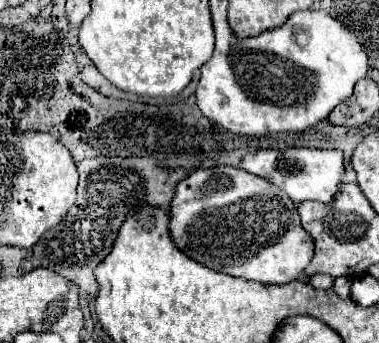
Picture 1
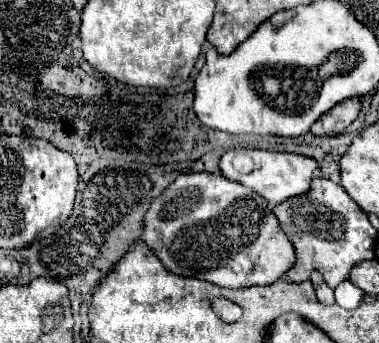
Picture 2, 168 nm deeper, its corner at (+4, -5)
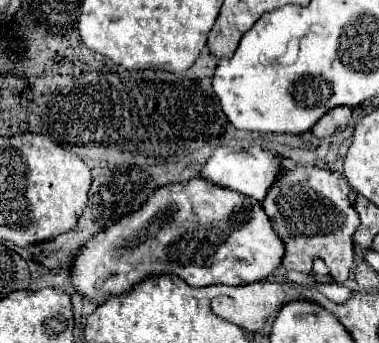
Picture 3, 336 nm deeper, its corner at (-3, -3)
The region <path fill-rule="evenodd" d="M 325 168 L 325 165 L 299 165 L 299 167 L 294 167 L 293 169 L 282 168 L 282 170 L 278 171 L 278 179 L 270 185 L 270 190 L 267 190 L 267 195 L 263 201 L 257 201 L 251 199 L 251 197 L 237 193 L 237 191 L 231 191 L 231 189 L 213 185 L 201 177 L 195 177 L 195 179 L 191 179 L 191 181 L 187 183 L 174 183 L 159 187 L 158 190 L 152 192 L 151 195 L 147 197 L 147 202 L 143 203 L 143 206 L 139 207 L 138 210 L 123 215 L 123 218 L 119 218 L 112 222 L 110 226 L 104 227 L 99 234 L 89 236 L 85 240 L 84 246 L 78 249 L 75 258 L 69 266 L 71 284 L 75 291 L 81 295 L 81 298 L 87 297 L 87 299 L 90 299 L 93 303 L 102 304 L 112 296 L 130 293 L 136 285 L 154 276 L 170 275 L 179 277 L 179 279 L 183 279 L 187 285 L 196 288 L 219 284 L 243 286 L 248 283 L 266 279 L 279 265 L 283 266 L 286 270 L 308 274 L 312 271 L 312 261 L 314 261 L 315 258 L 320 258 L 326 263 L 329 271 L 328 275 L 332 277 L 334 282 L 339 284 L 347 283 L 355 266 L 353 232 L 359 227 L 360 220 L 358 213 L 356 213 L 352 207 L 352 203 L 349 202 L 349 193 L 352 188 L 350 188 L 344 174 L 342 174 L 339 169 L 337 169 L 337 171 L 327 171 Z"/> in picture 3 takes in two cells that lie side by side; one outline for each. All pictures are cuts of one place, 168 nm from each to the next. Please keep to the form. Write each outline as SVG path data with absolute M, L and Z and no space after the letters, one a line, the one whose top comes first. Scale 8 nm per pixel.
M326 166L282 168L279 177L270 185L267 195L260 201L273 231L281 239L285 251L281 266L308 274L312 261L320 258L328 267L329 276L339 284L347 283L353 273L353 232L360 225L359 215L349 202L350 188L341 170L327 171Z
M195 177L187 183L159 187L138 210L123 215L99 234L89 236L69 266L69 274L72 286L81 298L102 304L112 296L130 293L142 281L160 275L179 277L196 288L219 284L243 286L261 281L281 266L284 251L260 201Z

